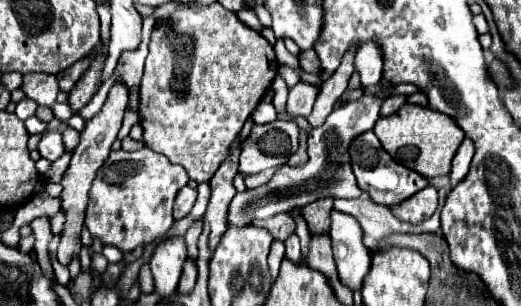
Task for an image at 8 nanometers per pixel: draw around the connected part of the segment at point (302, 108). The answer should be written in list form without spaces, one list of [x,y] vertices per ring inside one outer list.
[[[297,83],[295,87],[289,89],[289,99],[287,99],[287,113],[291,119],[297,117],[307,117],[309,111],[313,109],[313,103],[317,99],[317,89],[309,83]]]

